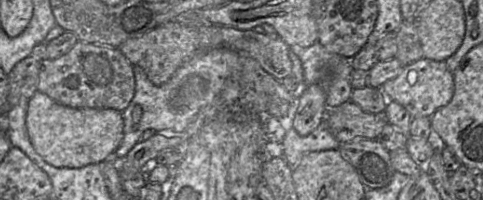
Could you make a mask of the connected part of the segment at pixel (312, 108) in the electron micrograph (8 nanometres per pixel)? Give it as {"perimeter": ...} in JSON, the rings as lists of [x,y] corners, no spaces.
{"perimeter":[[[318,84],[304,85],[293,117],[293,128],[301,136],[310,134],[324,120],[327,109],[324,89]]]}

